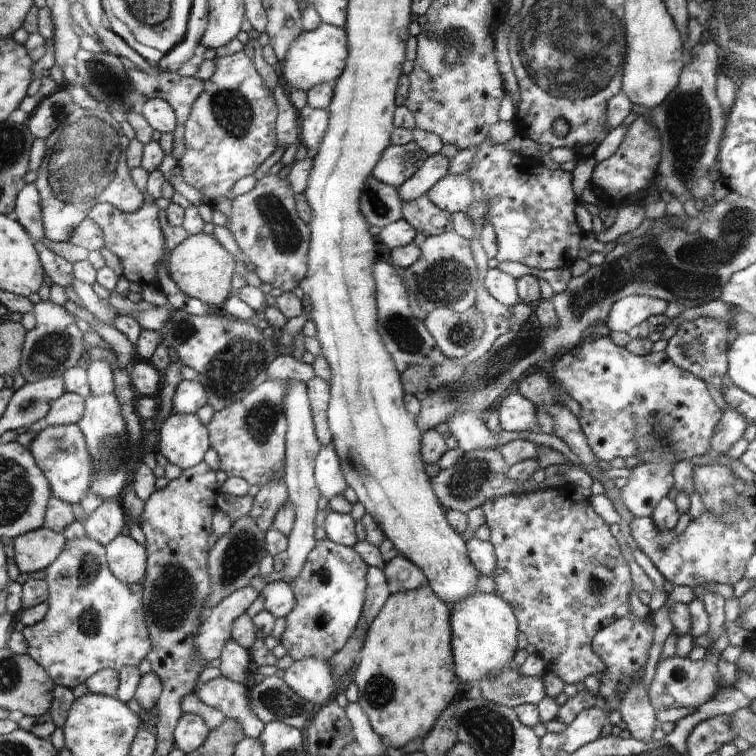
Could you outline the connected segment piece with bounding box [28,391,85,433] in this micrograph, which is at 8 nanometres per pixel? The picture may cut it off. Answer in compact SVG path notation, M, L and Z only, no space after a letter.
M65 392L55 402L52 402L50 411L42 422L36 422L28 428L30 431L39 432L42 426L65 426L70 424L78 425L85 410L85 403L79 395Z

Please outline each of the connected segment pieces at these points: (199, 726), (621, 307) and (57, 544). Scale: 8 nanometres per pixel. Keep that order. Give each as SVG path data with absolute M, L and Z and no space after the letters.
M184 713L175 728L173 736L175 747L185 754L196 751L206 743L210 730L210 726L202 717Z
M629 295L611 309L606 326L610 331L629 332L652 315L664 315L667 301L645 295Z
M43 526L36 531L18 536L16 539L12 540L12 542L14 543L14 550L16 552L13 560L16 561L16 565L18 565L18 569L20 569L22 574L45 570L56 559L59 559L68 541L62 533L53 532L51 529Z

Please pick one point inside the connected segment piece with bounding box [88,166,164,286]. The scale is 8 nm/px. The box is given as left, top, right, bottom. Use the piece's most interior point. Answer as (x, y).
(136, 238)

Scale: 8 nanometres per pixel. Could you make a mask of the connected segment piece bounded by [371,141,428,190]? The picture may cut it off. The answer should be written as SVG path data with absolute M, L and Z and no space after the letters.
M414 141L406 145L392 144L383 152L382 159L371 174L380 182L398 190L423 167L427 158L427 153Z

